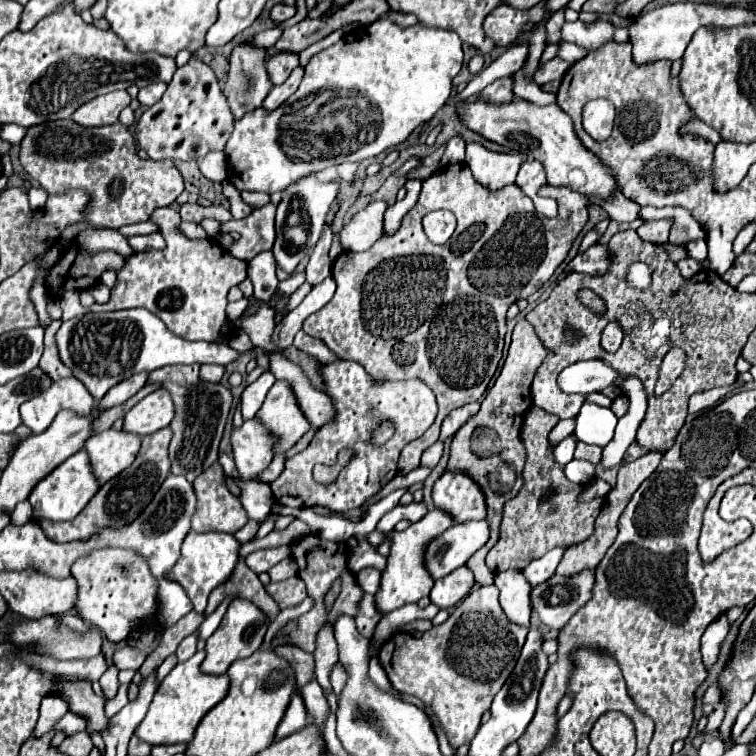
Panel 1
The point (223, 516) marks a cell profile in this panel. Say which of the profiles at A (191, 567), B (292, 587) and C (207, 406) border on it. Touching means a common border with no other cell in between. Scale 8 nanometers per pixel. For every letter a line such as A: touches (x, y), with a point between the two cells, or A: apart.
A: touches (211, 531)
B: apart
C: touches (203, 470)

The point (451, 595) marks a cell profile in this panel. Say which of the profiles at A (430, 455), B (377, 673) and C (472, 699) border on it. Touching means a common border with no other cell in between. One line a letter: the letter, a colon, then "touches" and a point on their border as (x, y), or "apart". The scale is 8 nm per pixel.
A: apart
B: apart
C: touches (464, 597)

